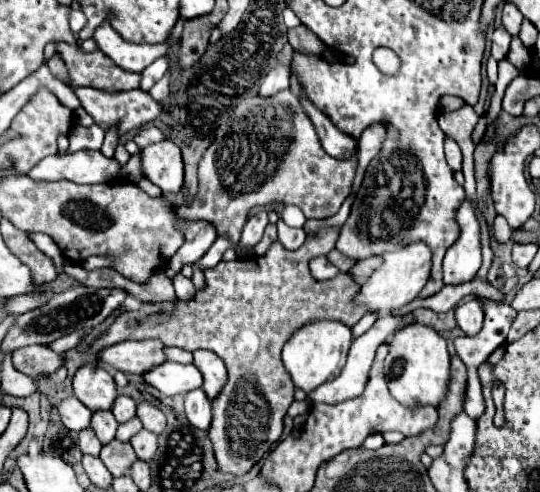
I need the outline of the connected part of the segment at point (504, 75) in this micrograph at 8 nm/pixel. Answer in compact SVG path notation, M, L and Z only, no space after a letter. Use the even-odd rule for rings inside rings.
M502 59L500 63L498 63L498 81L496 81L496 89L494 89L494 95L492 95L492 105L490 105L490 109L488 109L488 115L490 115L490 121L492 121L492 117L494 115L498 115L500 113L500 99L502 99L502 95L504 95L504 89L508 87L508 83L514 79L514 77L518 77L520 75L520 71L514 67L514 65L510 65L510 61L508 59Z

